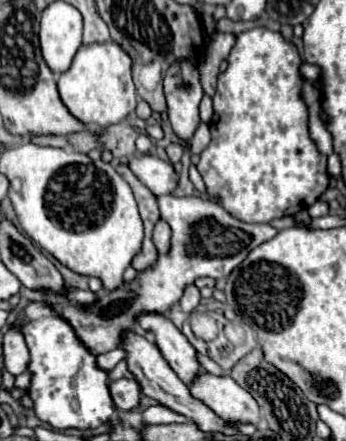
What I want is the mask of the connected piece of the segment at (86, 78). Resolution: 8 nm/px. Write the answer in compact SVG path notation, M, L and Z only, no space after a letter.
M115 42L81 46L69 70L57 76L57 90L67 110L81 124L97 124L101 128L107 128L125 120L135 112L137 106L137 92L131 78L131 58Z

